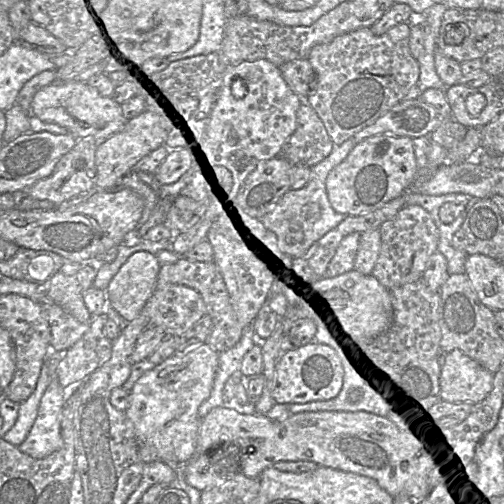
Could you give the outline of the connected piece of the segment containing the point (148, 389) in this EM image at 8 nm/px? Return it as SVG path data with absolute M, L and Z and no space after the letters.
M201 343L187 351L175 352L162 363L146 371L136 381L129 393L129 404L125 414L133 424L137 446L138 440L149 442L155 447L159 460L172 466L181 466L193 457L202 420L198 409L211 393L218 361L219 353L207 343Z

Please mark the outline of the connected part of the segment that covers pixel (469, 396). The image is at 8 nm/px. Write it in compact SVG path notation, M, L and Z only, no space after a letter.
M462 351L446 354L439 379L439 399L449 403L477 404L492 390L493 373Z

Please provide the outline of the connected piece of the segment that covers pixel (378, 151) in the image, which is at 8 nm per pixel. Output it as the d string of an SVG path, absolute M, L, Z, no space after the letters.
M392 134L375 135L357 143L327 176L326 191L332 208L345 216L363 215L412 189L418 173L414 139Z

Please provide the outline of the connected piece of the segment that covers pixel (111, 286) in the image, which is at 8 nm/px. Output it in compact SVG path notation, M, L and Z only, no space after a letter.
M137 252L127 259L108 284L107 303L126 323L139 315L152 296L160 266L156 255Z

